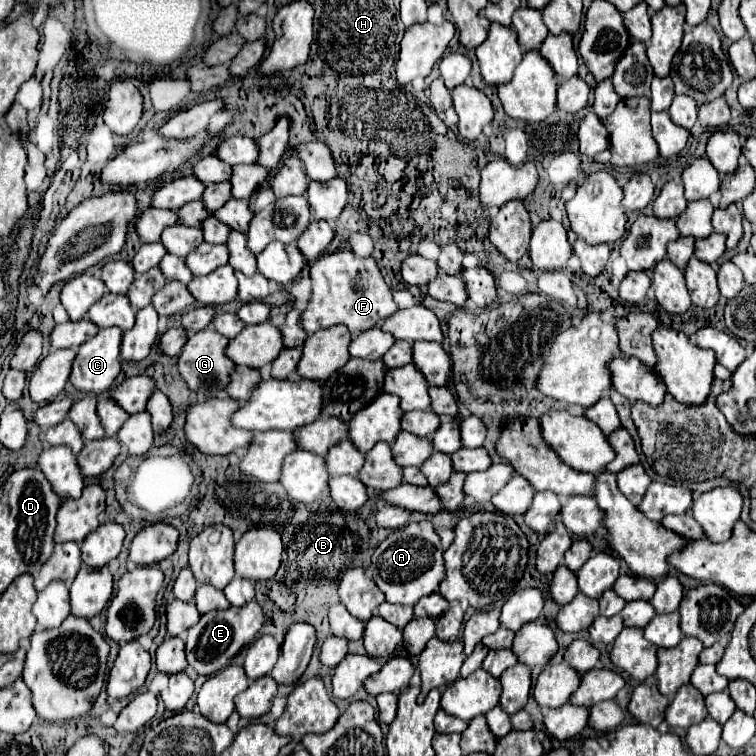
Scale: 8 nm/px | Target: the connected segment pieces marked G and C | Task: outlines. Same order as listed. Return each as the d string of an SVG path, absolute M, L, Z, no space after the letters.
M206 327L204 331L192 333L188 337L188 343L184 345L180 357L178 357L178 367L180 367L180 375L184 377L184 381L188 383L188 387L204 397L220 397L224 399L228 381L232 377L232 373L236 371L236 365L232 365L232 361L228 361L224 349L228 347L228 339L220 337L220 333L216 333L216 329Z
M108 327L100 329L80 347L70 375L76 389L100 395L112 387L114 379L122 371L120 341L122 331Z

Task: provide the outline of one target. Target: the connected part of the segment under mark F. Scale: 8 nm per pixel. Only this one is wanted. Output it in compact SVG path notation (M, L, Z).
M348 249L328 253L312 265L310 277L312 299L308 309L302 313L302 327L308 331L308 335L338 323L344 323L350 331L366 331L380 325L380 321L398 311L398 305L392 299L392 291L372 257L362 259Z

